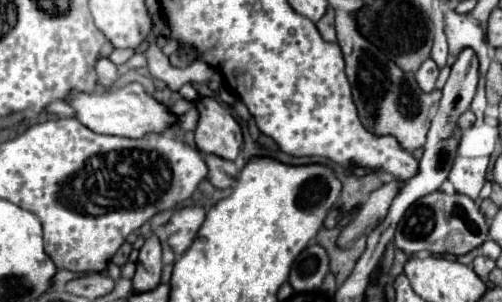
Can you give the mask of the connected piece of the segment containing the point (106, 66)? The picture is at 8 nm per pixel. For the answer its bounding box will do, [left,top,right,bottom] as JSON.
[95,59,117,91]

